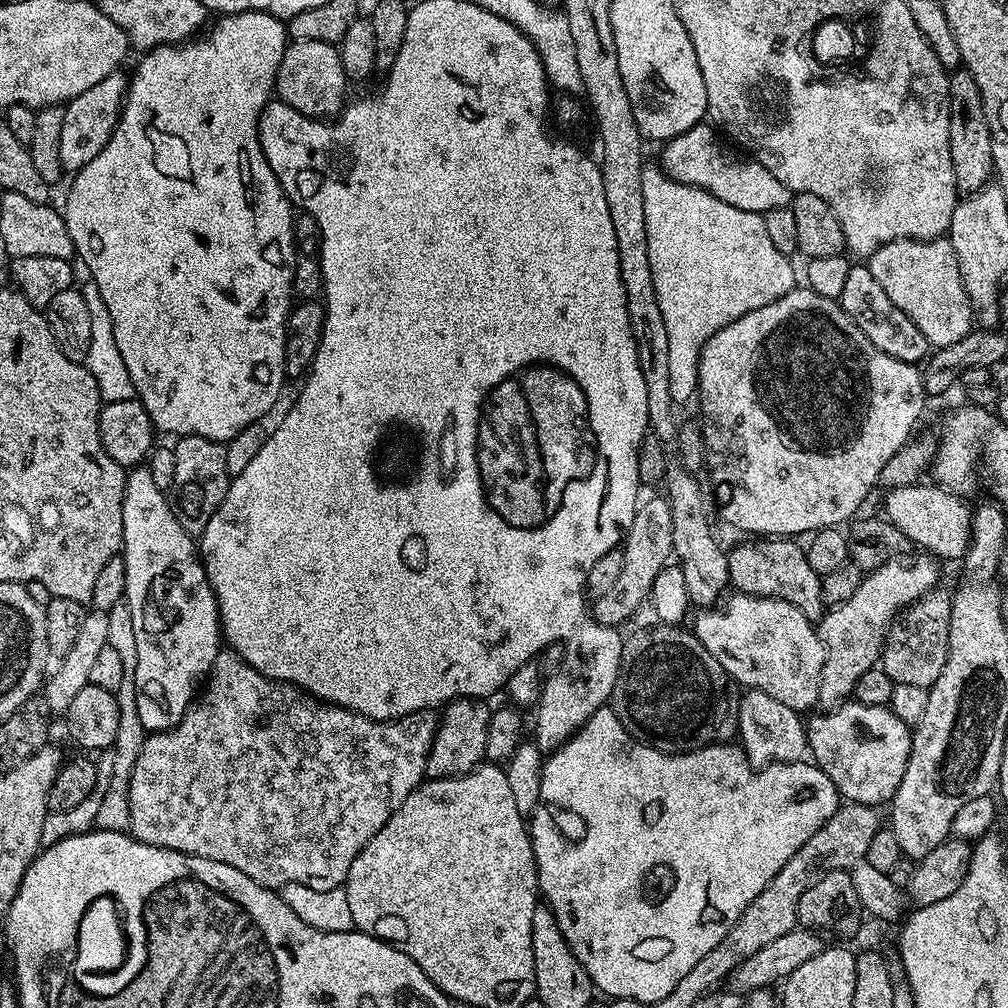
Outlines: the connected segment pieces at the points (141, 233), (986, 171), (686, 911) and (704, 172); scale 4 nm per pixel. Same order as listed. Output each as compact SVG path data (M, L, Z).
M234 12L221 15L217 20L220 21L216 25L213 23L203 34L185 43L164 44L141 55L144 57L136 73L131 73L124 109L110 142L106 142L102 154L92 160L90 170L75 173L73 180L76 181L68 192L66 219L75 255L88 267L91 283L98 286L98 294L102 294L102 302L106 302L106 310L110 310L114 342L118 342L126 370L130 370L130 382L134 382L140 405L146 414L150 414L153 429L157 433L169 432L172 438L201 436L227 442L238 434L238 430L246 430L246 426L265 419L263 416L275 406L280 387L286 381L282 357L286 350L288 314L294 304L292 279L298 253L294 205L284 193L274 170L270 170L258 134L260 115L275 89L278 66L284 57L285 21L268 12Z
M960 68L949 75L948 100L950 108L950 156L954 170L955 186L959 193L976 192L991 181L993 169L993 139L990 138L989 123L981 91L967 69Z
M601 706L595 709L592 717L580 728L580 731L545 759L544 769L542 770L542 794L540 799L538 806L532 811L530 817L530 835L534 858L536 859L536 876L540 880L538 892L542 897L543 903L547 904L549 910L554 914L554 918L558 922L558 930L562 930L562 934L566 938L574 958L578 962L582 962L582 966L586 970L586 974L591 978L593 985L599 991L601 988L608 995L608 998L634 998L645 1006L658 1002L658 998L666 998L666 994L670 994L670 990L674 990L674 986L678 986L678 982L682 982L682 978L686 978L686 974L690 974L690 970L694 970L694 965L702 962L702 958L706 958L706 954L710 954L710 950L714 950L714 946L718 946L718 942L722 942L722 938L726 938L730 926L734 926L734 922L738 922L742 910L746 910L746 906L750 906L750 902L754 902L754 898L758 898L758 894L762 894L762 890L766 890L770 878L774 878L774 874L778 874L778 870L782 870L782 866L786 866L786 862L790 862L790 858L794 858L794 854L798 850L802 850L802 842L806 842L806 838L810 838L810 834L814 834L814 830L818 830L823 826L839 810L842 803L840 791L836 789L834 782L830 782L828 775L821 768L816 767L815 763L770 764L757 770L748 760L743 747L737 746L732 742L707 744L706 747L695 748L692 752L654 750L629 734L622 726L622 722L618 722L618 718L612 713L611 707L608 706Z
M701 122L686 130L686 134L678 134L667 141L659 163L671 180L706 190L714 194L714 198L722 198L726 206L738 206L738 210L763 214L791 205L794 194L782 186L782 182L778 182L766 166L753 160L751 155L731 152L727 146L721 133L711 123Z

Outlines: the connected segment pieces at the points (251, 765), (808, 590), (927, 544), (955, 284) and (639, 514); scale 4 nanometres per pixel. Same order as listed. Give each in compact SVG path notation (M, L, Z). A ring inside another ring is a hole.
M221 650L214 658L202 691L188 705L179 724L167 732L151 733L140 748L134 770L126 780L132 819L131 835L144 844L234 866L234 870L242 870L246 878L258 882L263 888L279 890L290 882L302 882L310 886L310 890L334 890L343 885L362 846L366 846L366 842L370 842L370 838L374 838L374 834L390 822L394 810L398 810L398 806L402 806L402 802L406 802L408 795L425 779L426 758L434 742L437 723L437 713L430 708L406 714L401 720L371 720L336 704L323 703L292 684L266 678L236 652Z
M752 538L741 556L733 555L728 562L728 583L741 596L765 596L790 602L807 620L819 622L826 605L822 598L820 575L808 561L803 543L792 538Z
M921 482L891 489L884 500L883 515L906 538L911 540L917 549L931 554L937 561L963 561L968 553L972 537L972 508L969 507L955 492L940 487L935 482Z
M937 238L934 240L895 240L886 242L874 250L872 256L867 257L866 263L870 274L874 274L874 279L878 281L878 286L886 290L886 298L906 314L926 334L926 342L933 348L945 348L973 331L974 313L972 303L968 300L968 295L962 282L962 274L958 270L958 254L954 254L954 246L947 238Z
M663 495L653 500L645 499L637 507L634 522L628 527L628 532L622 541L624 557L622 571L614 581L614 586L606 590L606 594L595 597L590 604L590 612L601 624L620 626L623 620L628 620L640 607L645 607L651 597L654 578L669 563L672 551L672 511Z

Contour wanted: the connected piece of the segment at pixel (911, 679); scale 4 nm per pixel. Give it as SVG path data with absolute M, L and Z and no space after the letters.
M940 586L933 588L922 599L909 604L893 620L878 661L879 667L883 668L886 674L890 674L893 685L905 683L929 689L934 682L938 682L938 674L942 674L942 666L946 666L946 658L948 657L950 614L952 613L952 592L948 590L943 592L942 588Z

